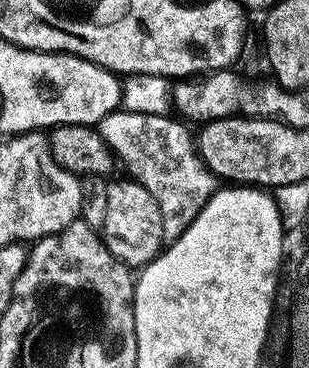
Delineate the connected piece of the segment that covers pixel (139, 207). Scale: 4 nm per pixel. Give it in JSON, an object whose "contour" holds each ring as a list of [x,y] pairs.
{"contour":[[[126,180],[127,182],[111,182],[107,186],[107,191],[103,194],[103,230],[101,226],[101,237],[103,243],[109,248],[109,252],[117,260],[121,260],[129,268],[142,268],[148,266],[153,259],[161,253],[163,246],[163,221],[161,220],[161,212],[157,208],[157,200],[153,200],[153,196],[149,196],[149,192],[145,192],[143,185],[134,180]]]}

